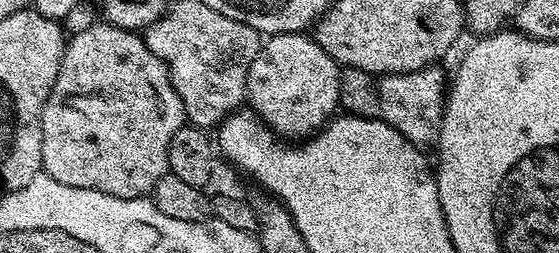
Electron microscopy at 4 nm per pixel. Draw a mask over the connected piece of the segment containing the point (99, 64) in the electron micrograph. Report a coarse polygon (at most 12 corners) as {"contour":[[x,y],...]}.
{"contour":[[143,34],[71,36],[43,174],[151,196],[186,125]]}

